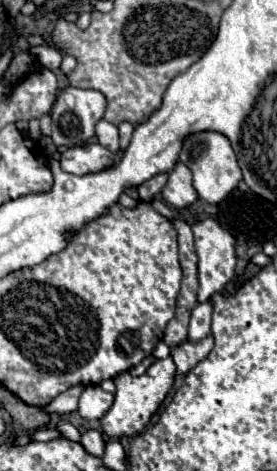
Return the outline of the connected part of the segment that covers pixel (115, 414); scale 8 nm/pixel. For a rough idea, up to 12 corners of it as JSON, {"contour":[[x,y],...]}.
{"contour":[[171,358],[155,360],[151,376],[123,372],[103,434],[135,436],[173,386]]}

